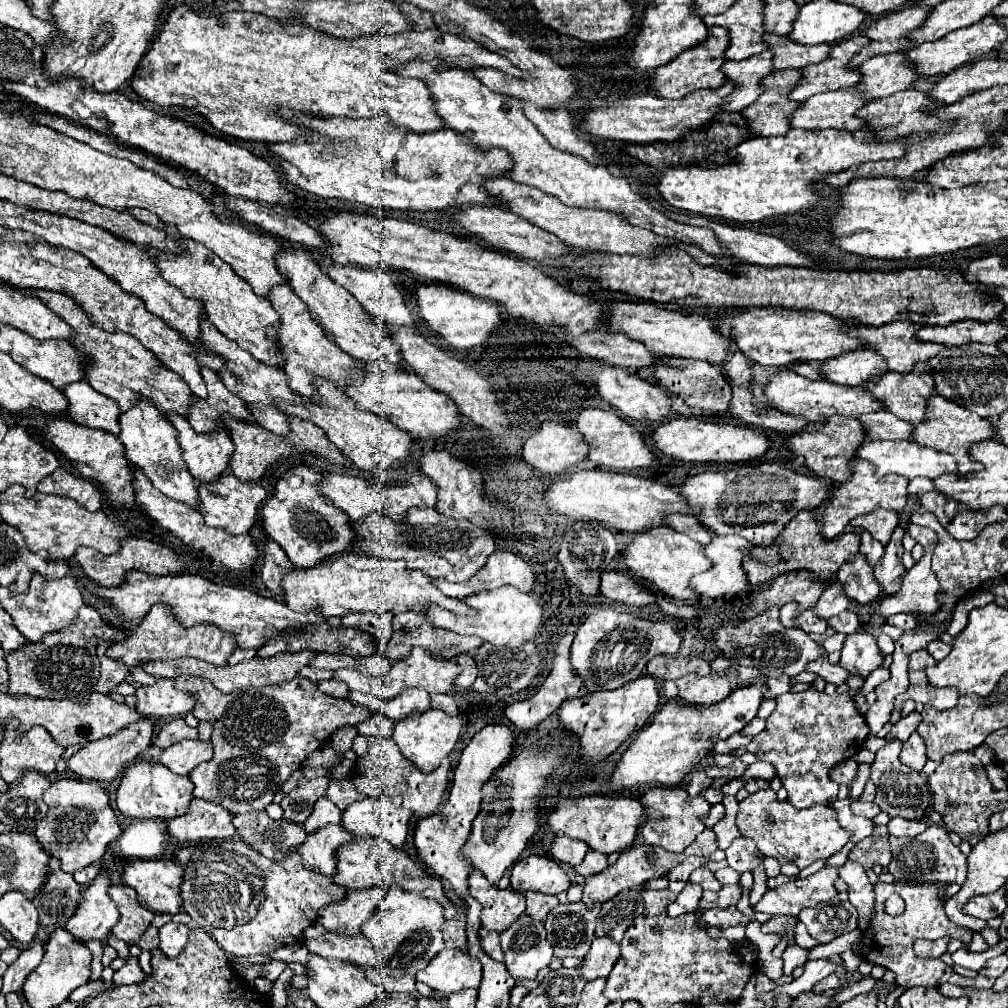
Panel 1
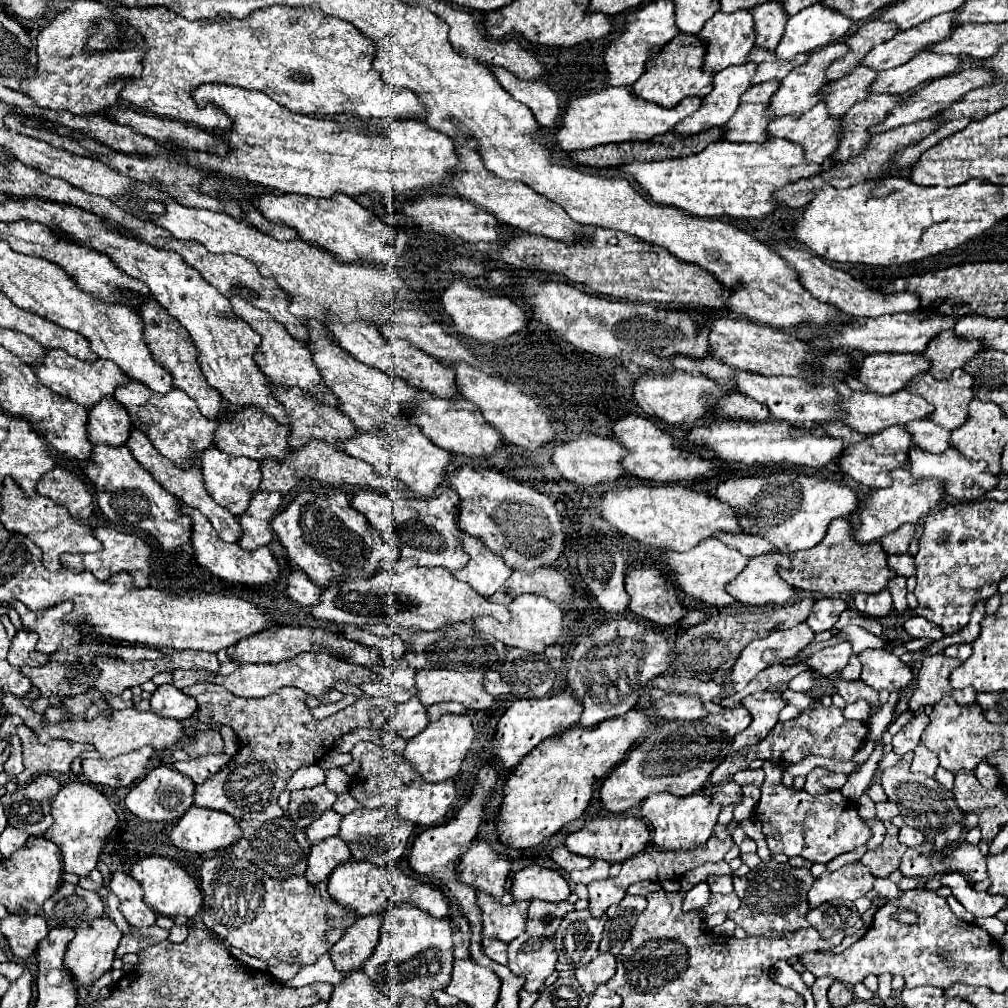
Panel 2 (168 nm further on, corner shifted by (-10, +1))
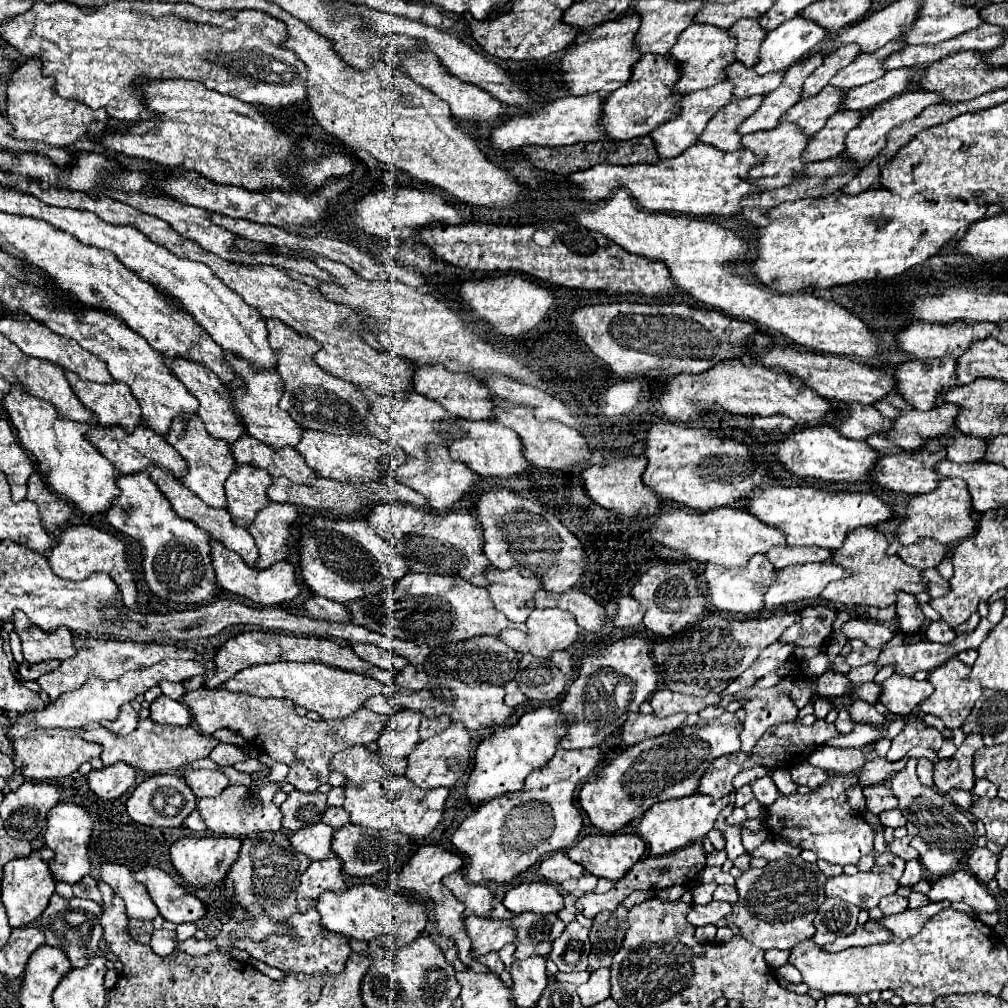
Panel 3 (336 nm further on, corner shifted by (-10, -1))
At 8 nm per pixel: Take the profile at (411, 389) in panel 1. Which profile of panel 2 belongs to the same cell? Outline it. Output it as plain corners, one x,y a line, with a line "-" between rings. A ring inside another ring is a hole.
422,392
422,396
426,398
426,402
422,402
422,406
418,406
418,410
414,410
410,418
420,426
422,434
426,434
426,438
430,438
440,448
460,456
490,456
504,446
504,436
494,426
486,424
476,404
464,398
442,400
438,396
432,396
430,392

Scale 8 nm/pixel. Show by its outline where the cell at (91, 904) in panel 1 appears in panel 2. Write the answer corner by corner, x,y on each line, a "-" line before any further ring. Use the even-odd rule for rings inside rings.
102,916
94,922
82,922
82,926
74,928
74,932
76,936
64,954
64,966
72,974
76,988
80,988
80,986
94,984
98,978
102,978
112,968
114,952
118,948
122,932
116,928
116,924
108,916

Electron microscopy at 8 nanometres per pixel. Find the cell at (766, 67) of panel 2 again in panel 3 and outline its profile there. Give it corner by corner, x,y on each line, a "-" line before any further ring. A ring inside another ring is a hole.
734,62
728,68
728,78
736,82
734,96
746,98
746,96
768,94
768,92
776,90
784,80
784,72
770,72
770,76
758,76
754,72
754,68
746,68
744,64

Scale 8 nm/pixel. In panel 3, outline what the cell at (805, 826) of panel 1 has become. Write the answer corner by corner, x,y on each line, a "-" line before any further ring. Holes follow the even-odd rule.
818,746
810,758
810,764
825,770
836,772
832,778
822,784
820,790
810,794
780,794
780,798
766,808
764,822
768,832
780,836
784,842
798,846
802,850
812,850
820,860
830,864
856,864
860,856
872,852
874,832
866,820
850,808
846,800
846,788
858,786
858,770
866,764
866,754
862,748
834,748
834,746

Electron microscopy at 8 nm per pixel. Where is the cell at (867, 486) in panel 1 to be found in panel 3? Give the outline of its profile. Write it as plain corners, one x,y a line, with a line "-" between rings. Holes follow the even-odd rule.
942,478
938,480
936,490
928,494
910,496
906,510
908,514
900,522
900,528
896,530
896,538
904,546
914,544
914,540
918,538
932,538
942,544
952,544
970,536
970,532
974,532
974,518
972,518
968,488
966,488
966,482
960,478

